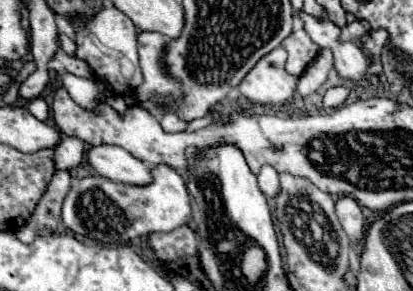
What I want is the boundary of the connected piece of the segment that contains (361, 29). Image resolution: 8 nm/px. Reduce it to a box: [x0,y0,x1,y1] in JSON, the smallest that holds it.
[341,19,371,41]

